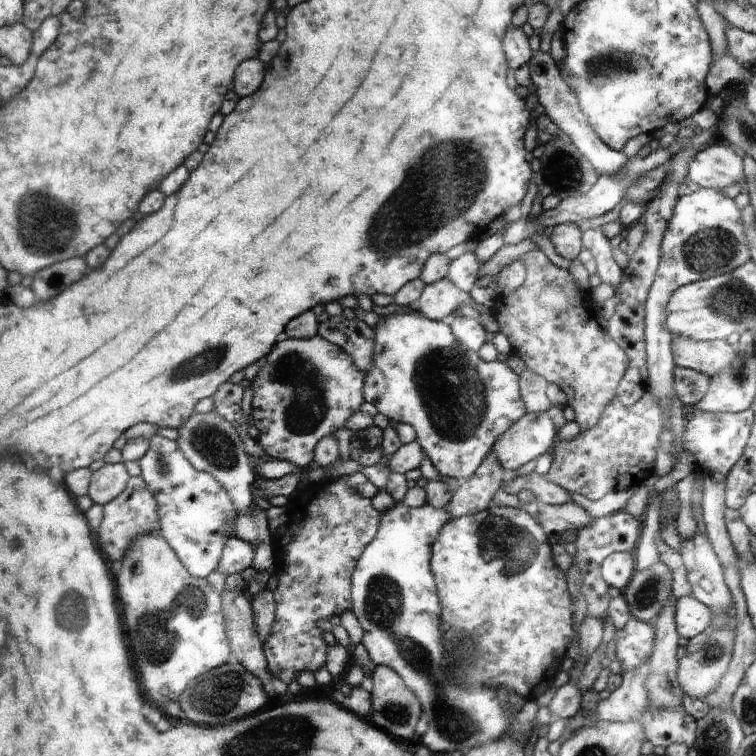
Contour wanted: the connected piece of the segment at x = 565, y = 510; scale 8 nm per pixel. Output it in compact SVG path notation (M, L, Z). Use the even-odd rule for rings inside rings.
M574 501L562 505L539 504L540 526L548 534L556 534L559 537L567 530L577 531L579 528L588 526L592 520L588 512Z

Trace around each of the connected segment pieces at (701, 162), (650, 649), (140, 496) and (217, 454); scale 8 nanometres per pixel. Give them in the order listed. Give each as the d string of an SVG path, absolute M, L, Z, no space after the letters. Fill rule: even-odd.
M723 141L711 142L697 151L689 162L687 178L698 186L722 190L740 183L748 193L742 153Z
M631 617L622 630L616 630L610 645L610 656L620 660L624 671L643 665L654 652L654 628Z
M141 476L130 477L126 488L112 502L103 506L103 518L97 529L97 537L100 538L100 550L104 550L104 554L108 554L110 561L122 561L131 548L132 542L140 537L140 534L158 529L158 522L159 509L155 495L151 493Z
M213 409L206 413L192 412L190 418L177 430L176 441L180 450L191 461L192 466L196 470L205 470L214 475L227 489L235 509L242 514L248 513L254 506L253 485L257 474L236 428Z

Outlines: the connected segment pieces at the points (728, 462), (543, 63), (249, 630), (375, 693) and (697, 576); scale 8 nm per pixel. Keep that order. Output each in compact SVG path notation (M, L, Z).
M685 406L686 426L684 426L684 448L695 458L697 471L711 476L711 474L727 474L734 468L743 450L750 440L751 429L754 428L755 412L752 408L739 413L708 412L694 406Z
M538 50L533 52L527 65L530 67L531 82L535 85L534 90L537 91L539 104L544 106L545 114L550 116L552 123L556 124L572 140L572 144L582 152L584 158L590 162L594 170L598 170L599 175L614 176L614 174L622 172L622 168L626 166L629 158L622 151L615 151L613 148L606 146L598 138L595 130L592 130L592 126L588 124L588 118L578 108L576 96L570 92L561 76L559 63L552 59L550 53Z
M224 591L223 614L226 618L228 638L231 638L232 654L256 678L271 684L273 674L264 656L263 642L254 622L251 597L246 592Z
M376 666L372 672L373 688L371 694L371 710L369 718L380 730L392 734L394 738L410 740L414 734L414 726L420 720L420 700L416 694L402 680L402 676L390 666Z
M695 534L695 536L689 539L681 538L681 543L680 554L686 567L687 579L691 586L691 595L698 602L704 603L704 606L710 609L712 616L716 612L724 612L728 608L728 604L730 604L731 592L724 578L722 562L716 556L708 536Z

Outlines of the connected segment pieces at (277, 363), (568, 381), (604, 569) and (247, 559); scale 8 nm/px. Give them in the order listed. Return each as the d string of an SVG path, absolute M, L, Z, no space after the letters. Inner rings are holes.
M320 336L304 339L286 339L278 342L266 356L266 364L260 368L256 378L251 382L253 390L254 426L259 430L256 440L262 445L270 458L294 464L297 469L313 466L315 449L324 437L330 437L336 430L347 426L355 413L360 411L364 402L362 398L364 376L355 360L342 348L328 343Z
M542 250L528 251L518 260L526 268L524 284L490 307L499 332L508 338L513 353L524 360L528 370L554 384L566 395L567 405L574 410L574 421L582 431L598 428L630 366L627 352L608 334L604 322L600 322L600 313L592 309L590 291L580 288L568 270L554 265Z
M616 552L604 559L601 566L602 578L614 593L621 593L630 584L635 573L634 552Z
M231 534L226 548L223 549L223 556L219 562L218 570L226 575L234 573L243 574L244 570L250 569L253 566L253 558L254 549L252 545Z

